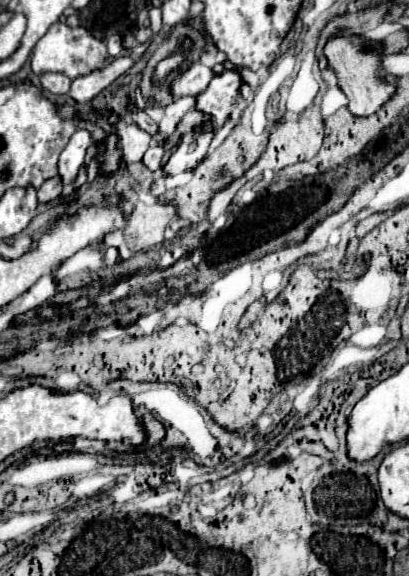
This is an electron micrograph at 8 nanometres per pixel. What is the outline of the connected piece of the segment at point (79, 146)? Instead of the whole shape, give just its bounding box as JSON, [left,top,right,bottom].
[58,131,90,185]

